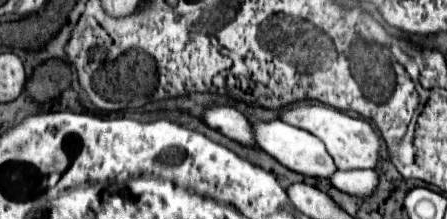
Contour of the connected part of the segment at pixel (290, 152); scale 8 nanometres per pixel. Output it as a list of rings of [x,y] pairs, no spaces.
[[[271,120],[271,122],[257,122],[253,126],[253,132],[261,150],[265,150],[269,156],[279,160],[283,166],[291,168],[293,172],[299,172],[303,176],[313,176],[313,178],[329,178],[333,176],[333,172],[337,172],[337,166],[329,156],[329,152],[325,150],[325,146],[317,140],[317,136],[305,130],[285,124],[283,120]]]

